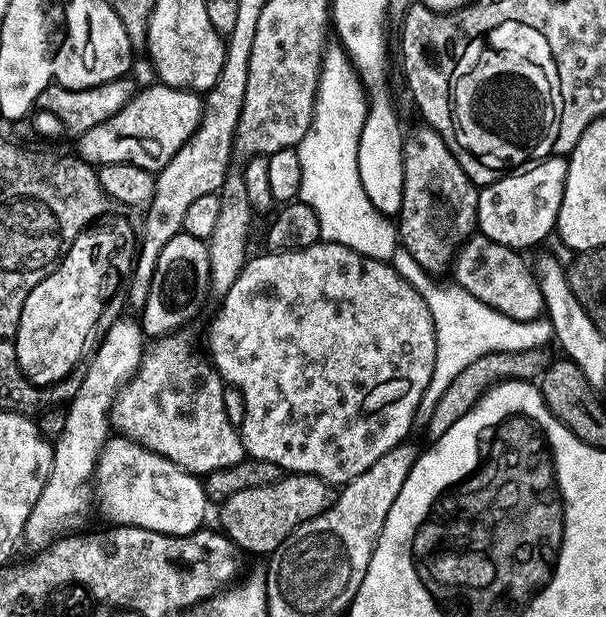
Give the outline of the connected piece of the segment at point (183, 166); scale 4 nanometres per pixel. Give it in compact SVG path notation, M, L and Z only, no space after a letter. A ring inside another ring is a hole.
M247 70L223 71L212 90L207 92L200 127L156 175L156 192L150 205L143 212L144 240L141 243L139 240L138 250L134 255L135 268L144 269L145 276L151 277L154 273L158 253L166 249L166 241L181 234L186 209L190 209L190 204L198 197L217 194L224 186L224 176L230 167L228 158L231 160L234 155L236 126L242 113L242 101L246 97L247 80Z

